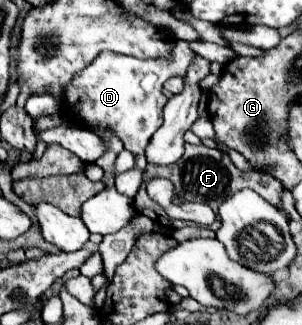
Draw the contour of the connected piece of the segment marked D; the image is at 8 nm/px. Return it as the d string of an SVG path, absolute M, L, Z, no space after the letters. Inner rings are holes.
M176 41L170 63L164 59L136 59L114 51L102 51L80 75L74 75L72 83L68 83L66 109L74 119L84 121L86 129L94 133L108 129L122 141L124 149L142 155L150 137L162 123L162 109L168 101L162 93L162 85L174 73L186 73L192 59L194 51L190 51L186 41Z

